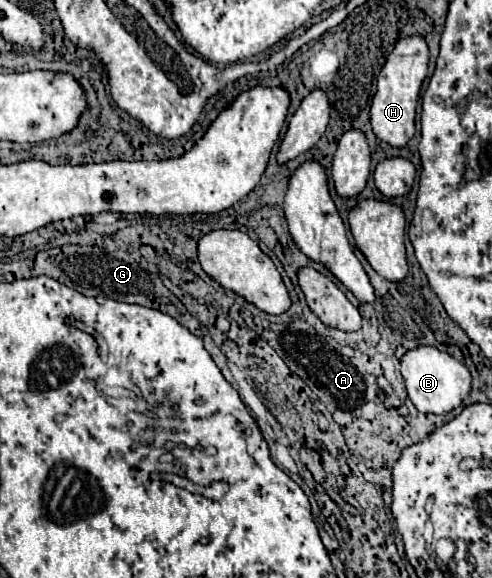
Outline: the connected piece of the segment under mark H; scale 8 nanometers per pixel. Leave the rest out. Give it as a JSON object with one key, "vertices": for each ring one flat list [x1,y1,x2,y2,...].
{"vertices":[[410,35,400,39,378,75,378,91,374,95,370,109,370,123,380,141,386,141,394,147,404,147,408,139,414,135,416,105,426,73,428,73,428,45,424,37]]}

